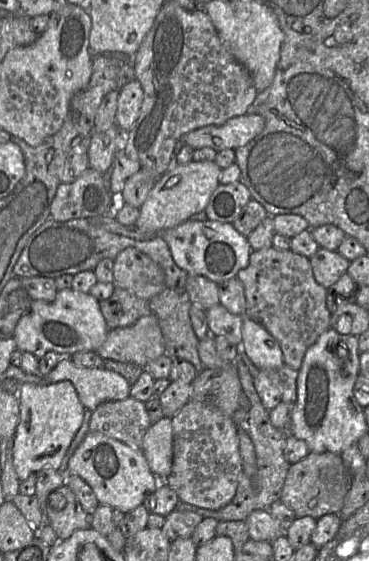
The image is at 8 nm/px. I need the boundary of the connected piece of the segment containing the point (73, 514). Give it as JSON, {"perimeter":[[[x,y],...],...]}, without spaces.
{"perimeter":[[[63,485],[54,493],[59,493],[66,500],[62,510],[53,510],[48,505],[46,523],[48,523],[60,540],[68,539],[76,530],[91,528],[91,516],[87,514],[76,494],[68,485]]]}

